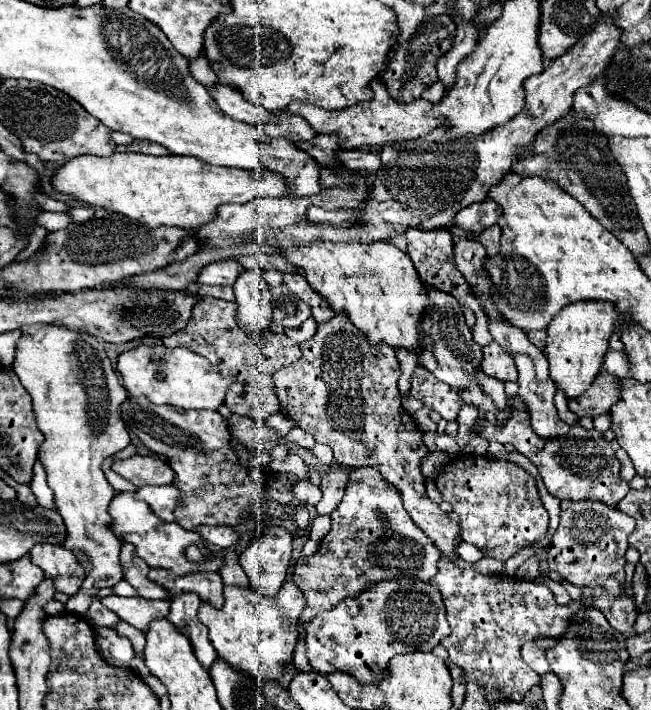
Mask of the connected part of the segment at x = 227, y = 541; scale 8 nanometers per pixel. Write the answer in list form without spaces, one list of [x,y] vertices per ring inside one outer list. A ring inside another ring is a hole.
[[[200,526],[196,528],[196,532],[200,532],[206,540],[220,548],[234,548],[240,542],[240,534],[234,528],[226,526]]]

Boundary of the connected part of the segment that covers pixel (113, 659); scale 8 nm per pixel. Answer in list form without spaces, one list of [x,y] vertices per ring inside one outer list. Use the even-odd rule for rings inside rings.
[[[94,626],[96,632],[96,646],[100,656],[104,656],[104,660],[112,666],[130,666],[130,660],[134,658],[134,650],[128,638],[120,636],[114,628],[100,628]]]

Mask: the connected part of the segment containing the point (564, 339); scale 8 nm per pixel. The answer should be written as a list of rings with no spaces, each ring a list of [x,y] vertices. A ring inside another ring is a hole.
[[[576,302],[564,306],[560,314],[550,322],[546,330],[546,358],[550,362],[550,378],[558,390],[564,392],[568,400],[580,396],[590,388],[592,380],[598,376],[608,352],[608,338],[614,332],[618,320],[616,308],[610,302]]]

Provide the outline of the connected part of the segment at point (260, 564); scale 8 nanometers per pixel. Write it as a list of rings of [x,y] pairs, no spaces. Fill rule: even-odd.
[[[268,526],[266,536],[254,540],[240,555],[240,566],[248,574],[250,587],[262,596],[276,596],[284,584],[292,556],[292,540],[286,528]]]

